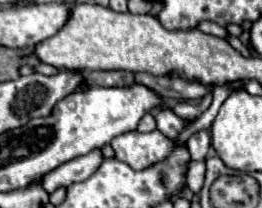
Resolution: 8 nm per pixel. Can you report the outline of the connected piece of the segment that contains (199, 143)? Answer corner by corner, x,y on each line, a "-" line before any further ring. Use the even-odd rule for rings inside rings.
208,130
198,132
196,136
190,136
190,140
186,142
186,148
188,148
192,160
204,160
208,146
210,146
210,132

